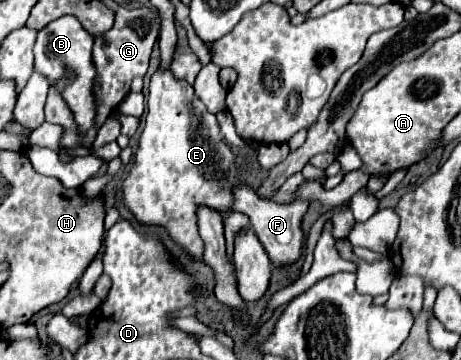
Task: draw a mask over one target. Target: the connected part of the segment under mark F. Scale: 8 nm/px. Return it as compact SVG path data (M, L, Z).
M237 181L233 187L233 209L235 211L243 211L249 215L251 219L251 229L257 233L259 241L263 243L269 259L273 261L273 265L291 265L293 261L299 259L301 255L301 247L303 247L303 233L301 233L301 217L307 211L309 201L293 201L287 205L269 201L269 199L261 199L259 195L255 195L255 191L243 183Z

